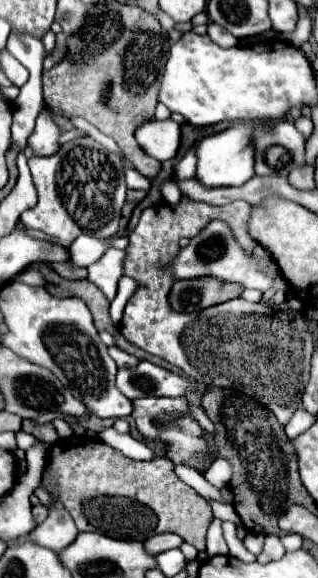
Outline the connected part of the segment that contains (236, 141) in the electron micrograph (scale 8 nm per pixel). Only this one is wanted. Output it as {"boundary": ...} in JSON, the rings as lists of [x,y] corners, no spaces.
{"boundary":[[[242,121],[230,129],[204,137],[196,147],[196,179],[206,187],[238,187],[254,177],[254,147],[250,143],[250,131],[266,127],[266,123]]]}

